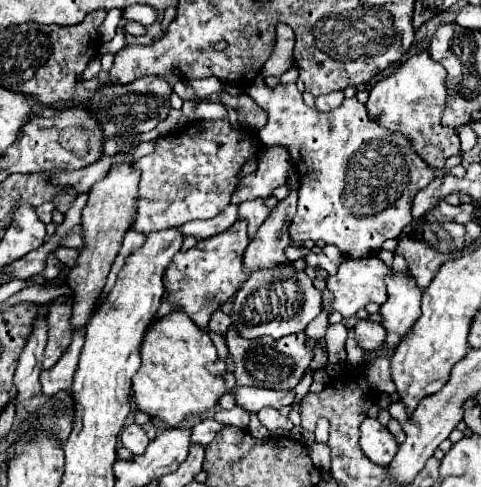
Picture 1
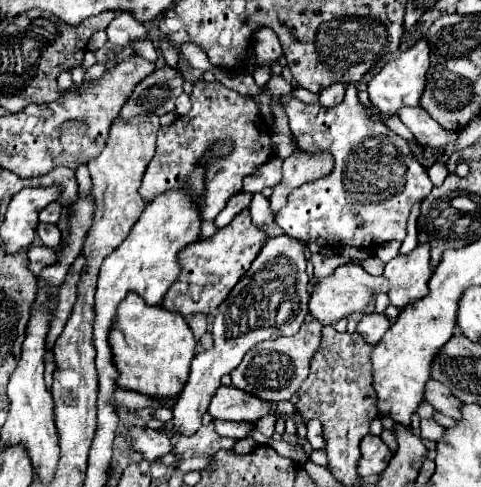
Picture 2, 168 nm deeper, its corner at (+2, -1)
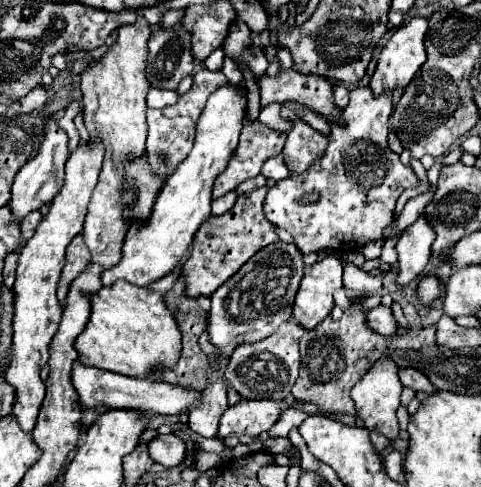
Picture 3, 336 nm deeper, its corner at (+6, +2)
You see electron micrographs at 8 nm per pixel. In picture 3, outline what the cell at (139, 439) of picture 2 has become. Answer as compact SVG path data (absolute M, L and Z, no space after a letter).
M170 433L170 435L160 435L156 439L152 439L148 443L148 453L150 457L160 463L160 465L166 465L166 467L174 467L178 465L182 459L184 459L184 451L186 451L186 445L184 441Z

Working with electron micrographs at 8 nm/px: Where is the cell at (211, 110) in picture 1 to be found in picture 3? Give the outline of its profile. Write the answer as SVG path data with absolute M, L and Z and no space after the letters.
M152 87L146 101L148 101L148 107L168 107L168 105L174 105L178 97L180 95L176 91L162 91L162 89Z

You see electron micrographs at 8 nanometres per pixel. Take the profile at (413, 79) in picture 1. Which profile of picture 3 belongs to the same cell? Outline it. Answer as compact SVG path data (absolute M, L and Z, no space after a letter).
M414 17L412 21L408 21L406 25L396 29L396 33L384 45L384 49L380 53L380 59L378 59L378 65L376 65L376 71L370 77L370 89L372 89L374 97L380 97L382 91L394 91L398 87L400 89L408 87L408 83L416 75L416 71L426 61L426 51L424 51L426 29L428 29L428 21L424 17Z

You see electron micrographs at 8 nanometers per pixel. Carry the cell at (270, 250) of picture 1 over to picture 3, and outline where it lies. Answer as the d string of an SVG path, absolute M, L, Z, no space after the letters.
M294 121L294 129L288 133L288 139L286 139L286 145L284 145L284 161L288 165L288 169L292 173L306 173L318 159L324 157L326 153L326 147L328 147L328 137L318 133L316 129L312 129L310 125L302 123L302 121Z

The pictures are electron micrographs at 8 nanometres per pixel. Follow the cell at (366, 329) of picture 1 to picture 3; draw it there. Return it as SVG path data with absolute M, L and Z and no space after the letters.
M378 305L378 307L370 309L368 315L366 315L366 321L368 321L370 329L374 329L380 335L392 335L392 333L396 333L396 319L394 319L390 307Z

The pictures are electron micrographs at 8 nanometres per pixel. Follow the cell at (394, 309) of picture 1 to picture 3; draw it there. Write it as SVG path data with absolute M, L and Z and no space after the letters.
M420 215L414 225L410 225L402 237L396 243L396 253L398 253L398 273L396 273L396 285L404 289L410 285L420 271L426 269L428 259L430 259L430 245L434 241L432 227L424 221Z

